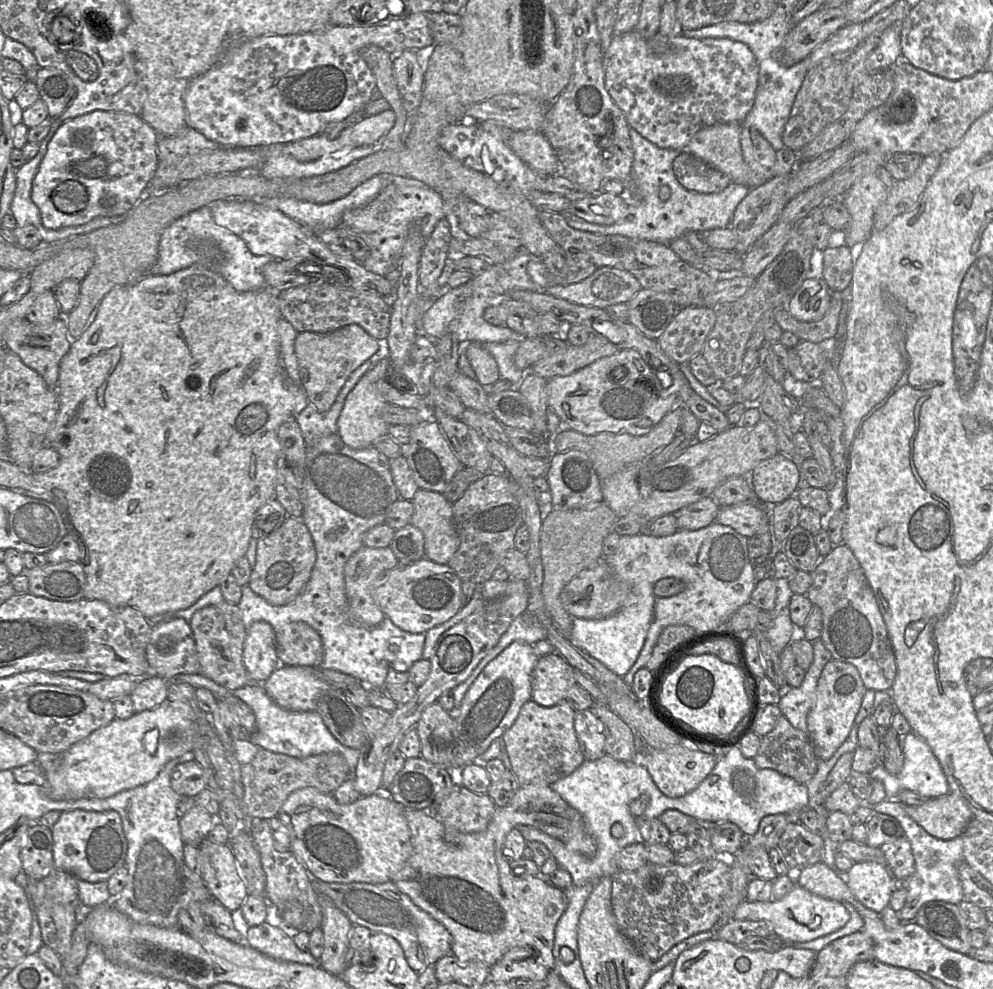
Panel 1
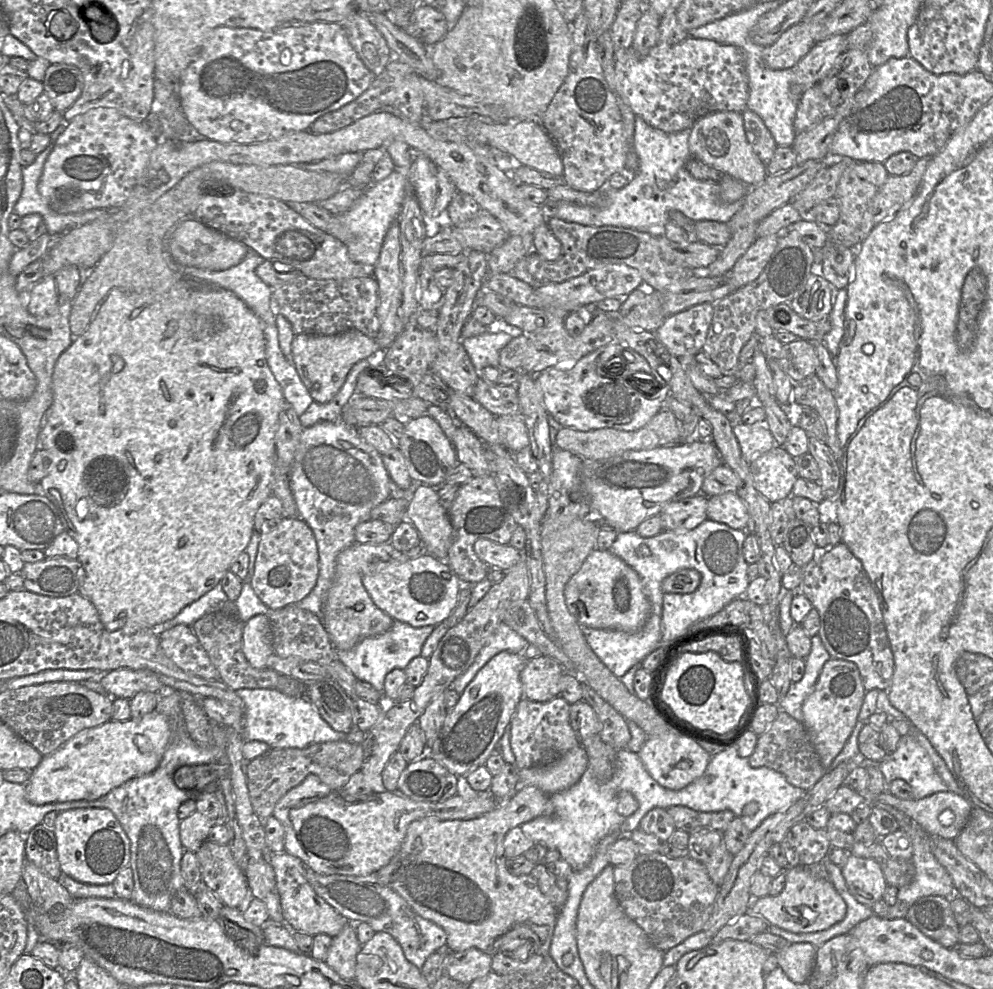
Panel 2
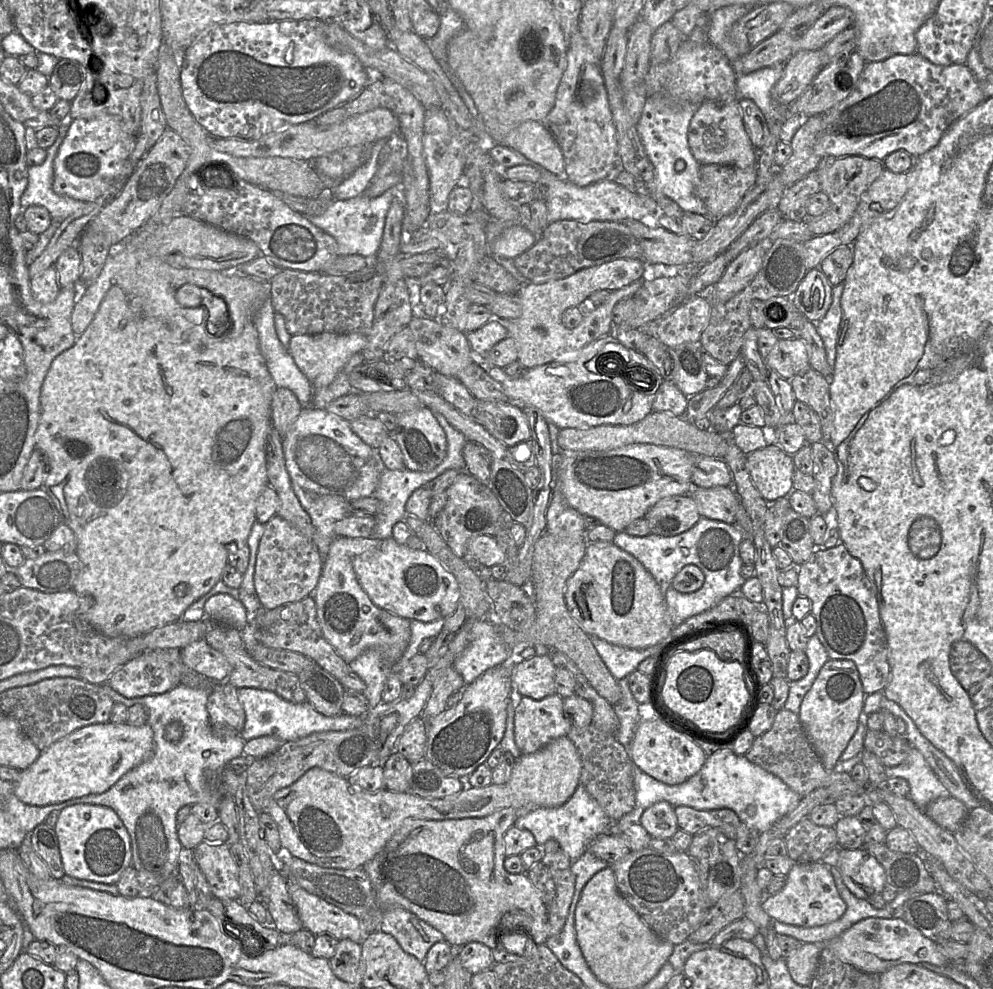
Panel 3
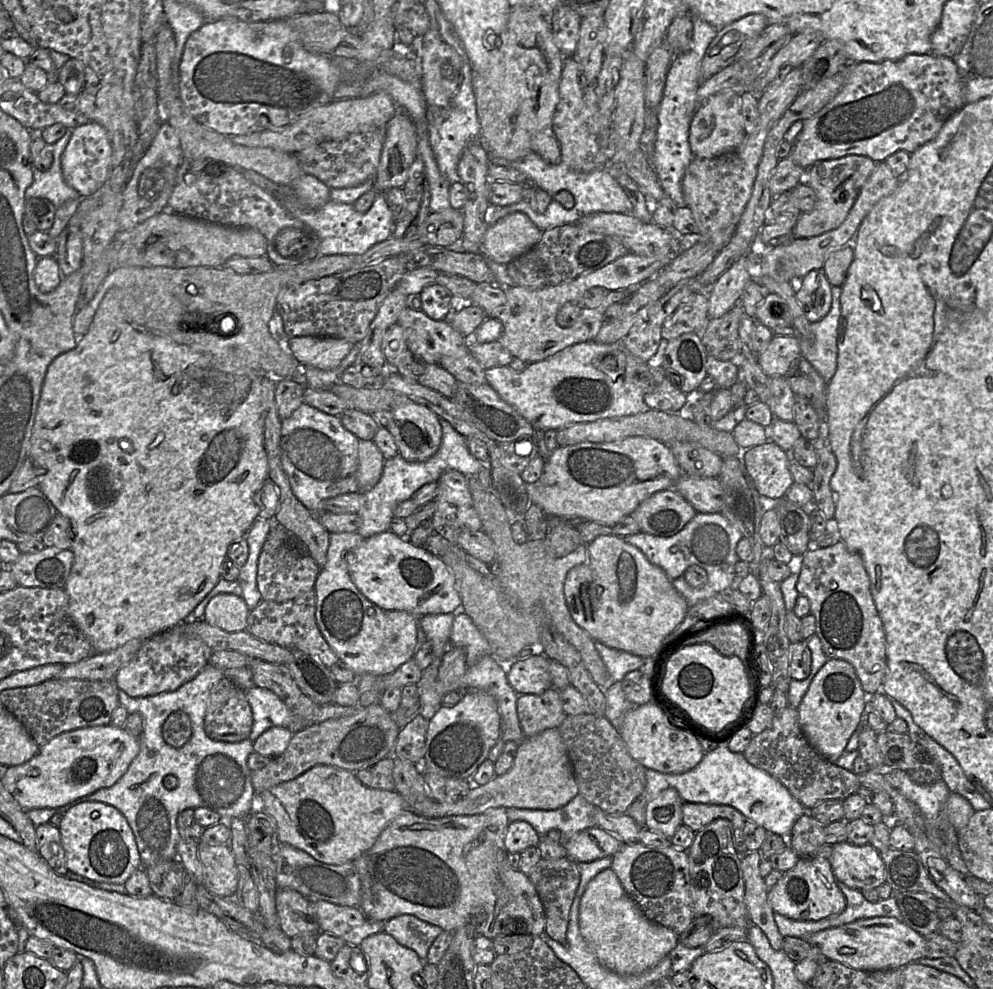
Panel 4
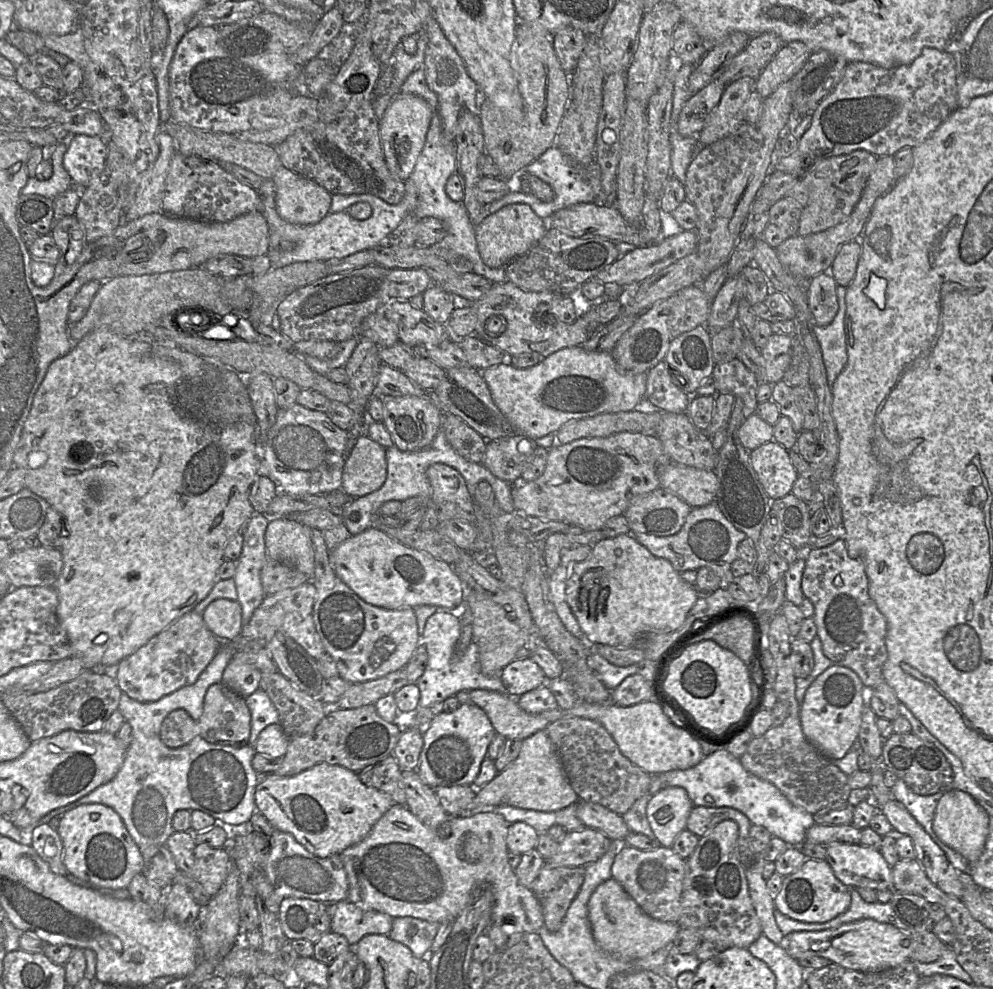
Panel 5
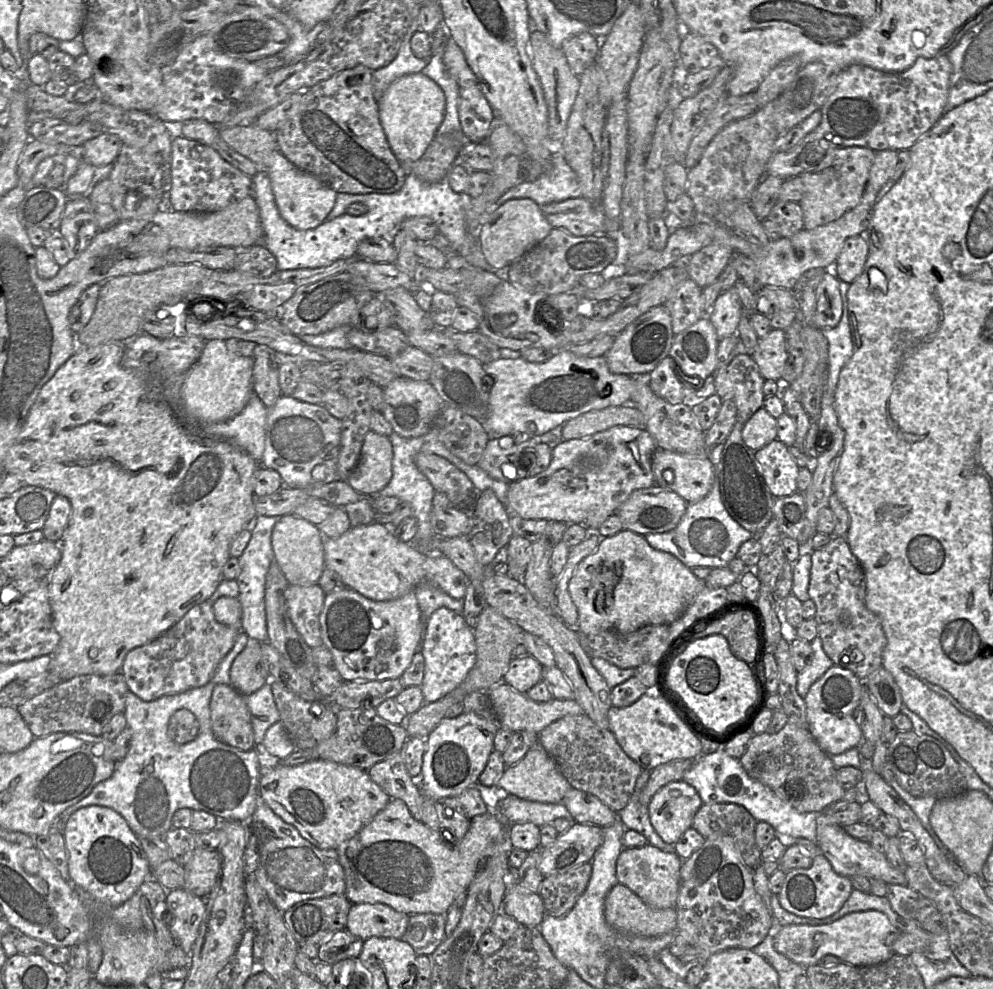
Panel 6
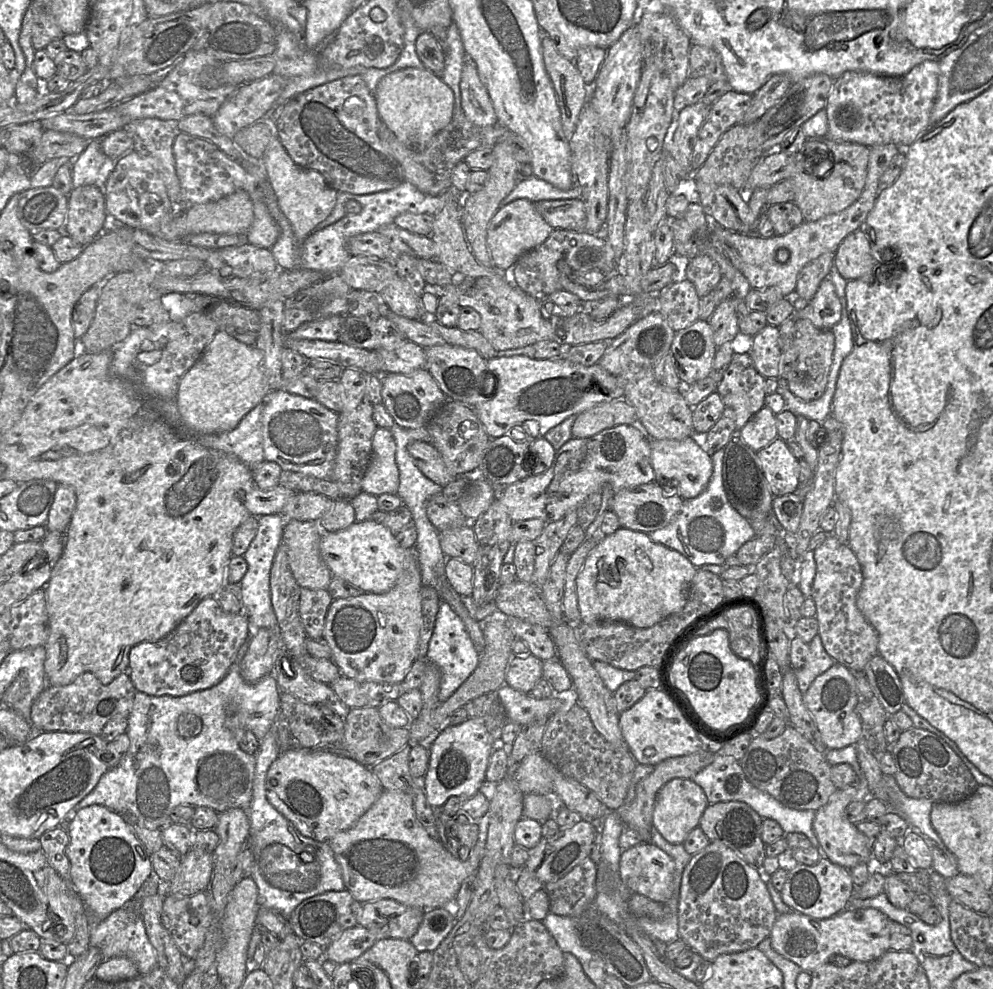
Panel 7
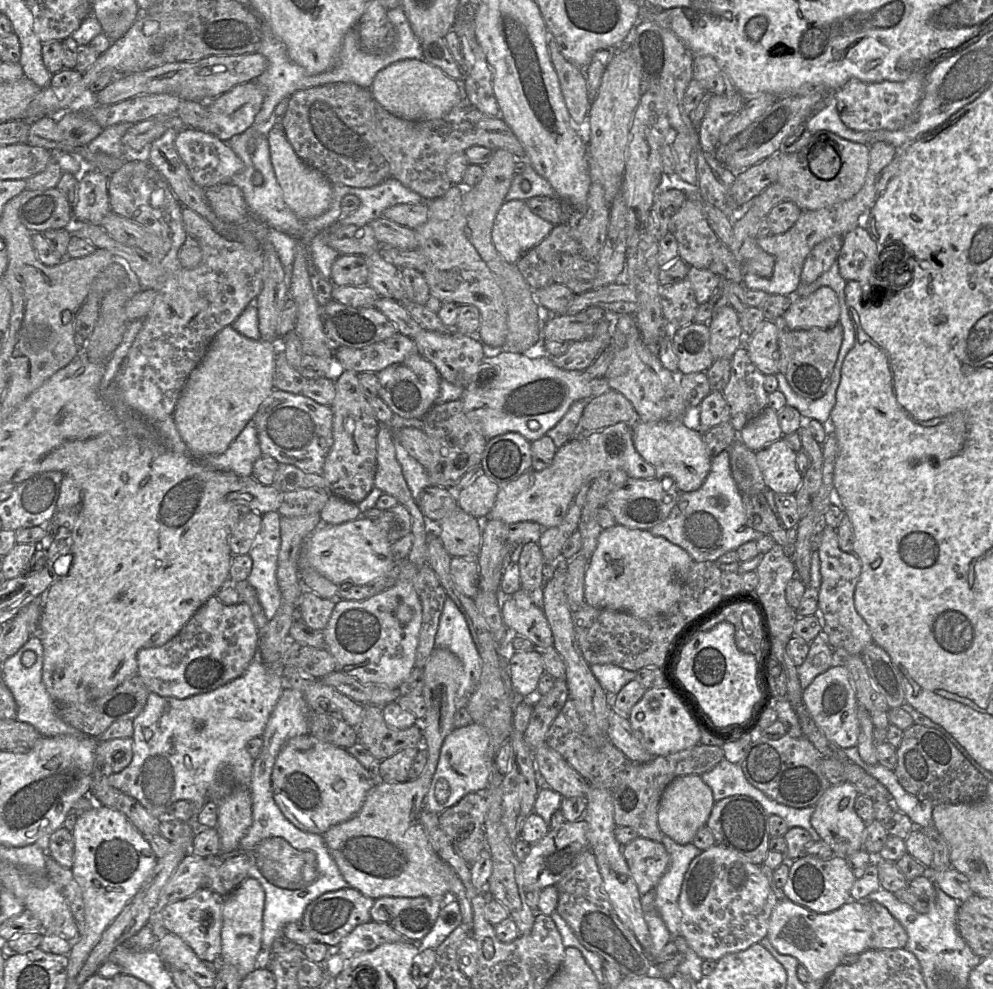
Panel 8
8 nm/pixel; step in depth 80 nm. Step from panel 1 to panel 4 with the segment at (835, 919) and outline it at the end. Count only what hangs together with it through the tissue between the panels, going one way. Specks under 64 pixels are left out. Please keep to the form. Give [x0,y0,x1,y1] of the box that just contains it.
[768,858,846,921]

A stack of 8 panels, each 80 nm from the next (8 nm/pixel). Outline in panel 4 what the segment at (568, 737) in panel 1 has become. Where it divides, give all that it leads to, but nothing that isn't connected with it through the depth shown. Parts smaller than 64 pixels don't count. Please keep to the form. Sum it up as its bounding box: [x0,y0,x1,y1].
[517,687,566,737]

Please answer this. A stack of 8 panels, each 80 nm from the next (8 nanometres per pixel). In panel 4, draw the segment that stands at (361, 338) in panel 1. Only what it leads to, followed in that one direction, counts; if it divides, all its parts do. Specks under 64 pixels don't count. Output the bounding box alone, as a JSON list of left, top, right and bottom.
[289,336,353,370]

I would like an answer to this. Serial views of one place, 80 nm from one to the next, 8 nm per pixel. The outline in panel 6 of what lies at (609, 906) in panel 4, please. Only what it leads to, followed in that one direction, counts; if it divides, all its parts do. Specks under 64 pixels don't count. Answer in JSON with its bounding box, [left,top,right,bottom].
[604,883,677,937]

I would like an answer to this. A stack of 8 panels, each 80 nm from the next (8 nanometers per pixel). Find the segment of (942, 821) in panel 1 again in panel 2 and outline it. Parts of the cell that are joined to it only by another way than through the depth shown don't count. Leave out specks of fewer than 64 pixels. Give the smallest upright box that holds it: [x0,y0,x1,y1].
[871,789,974,840]

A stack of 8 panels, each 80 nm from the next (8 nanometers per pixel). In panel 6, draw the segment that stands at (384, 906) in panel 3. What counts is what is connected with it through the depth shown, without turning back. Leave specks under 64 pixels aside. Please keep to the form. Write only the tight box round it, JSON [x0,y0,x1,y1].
[336,798,546,927]

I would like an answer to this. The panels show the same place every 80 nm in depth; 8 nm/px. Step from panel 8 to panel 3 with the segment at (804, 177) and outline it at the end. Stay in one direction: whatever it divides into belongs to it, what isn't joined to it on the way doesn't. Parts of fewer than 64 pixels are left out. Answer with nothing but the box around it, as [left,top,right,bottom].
[804,155,883,235]

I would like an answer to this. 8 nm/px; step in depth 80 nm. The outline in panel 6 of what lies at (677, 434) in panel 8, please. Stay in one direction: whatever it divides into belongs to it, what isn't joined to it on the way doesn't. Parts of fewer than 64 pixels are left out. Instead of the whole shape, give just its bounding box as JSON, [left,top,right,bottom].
[651,448,715,503]

